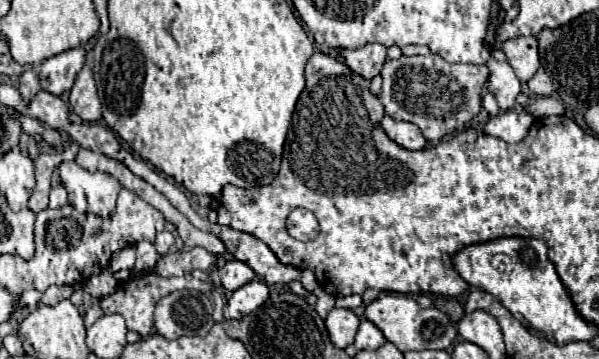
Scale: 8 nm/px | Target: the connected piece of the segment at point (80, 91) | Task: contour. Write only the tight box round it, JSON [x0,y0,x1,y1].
[69,64,101,122]

